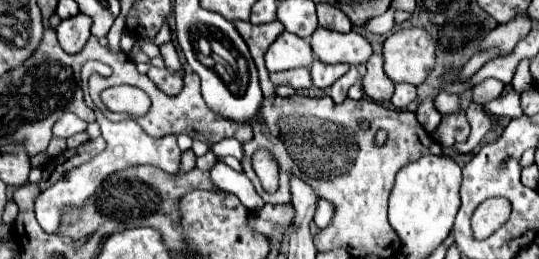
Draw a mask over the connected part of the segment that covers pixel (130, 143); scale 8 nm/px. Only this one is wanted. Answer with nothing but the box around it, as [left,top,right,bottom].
[34,93,180,233]

